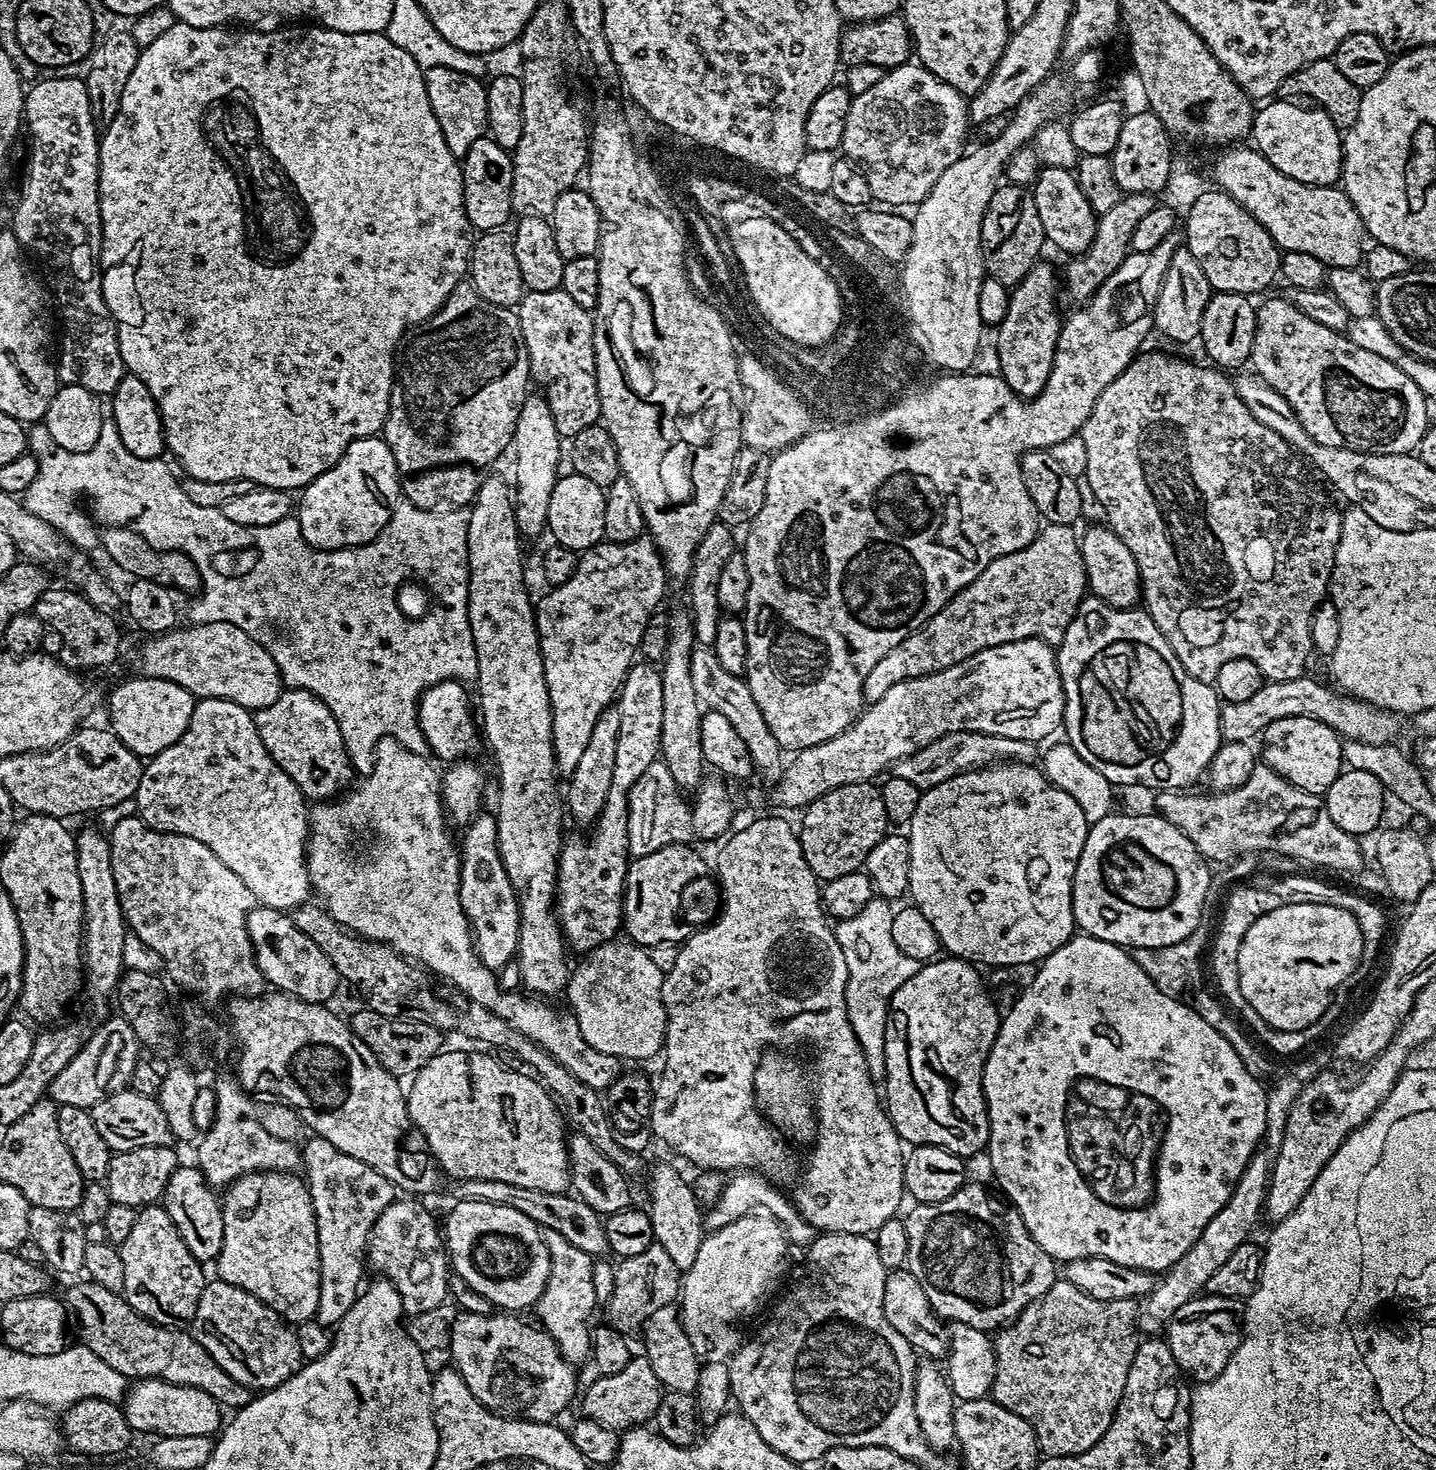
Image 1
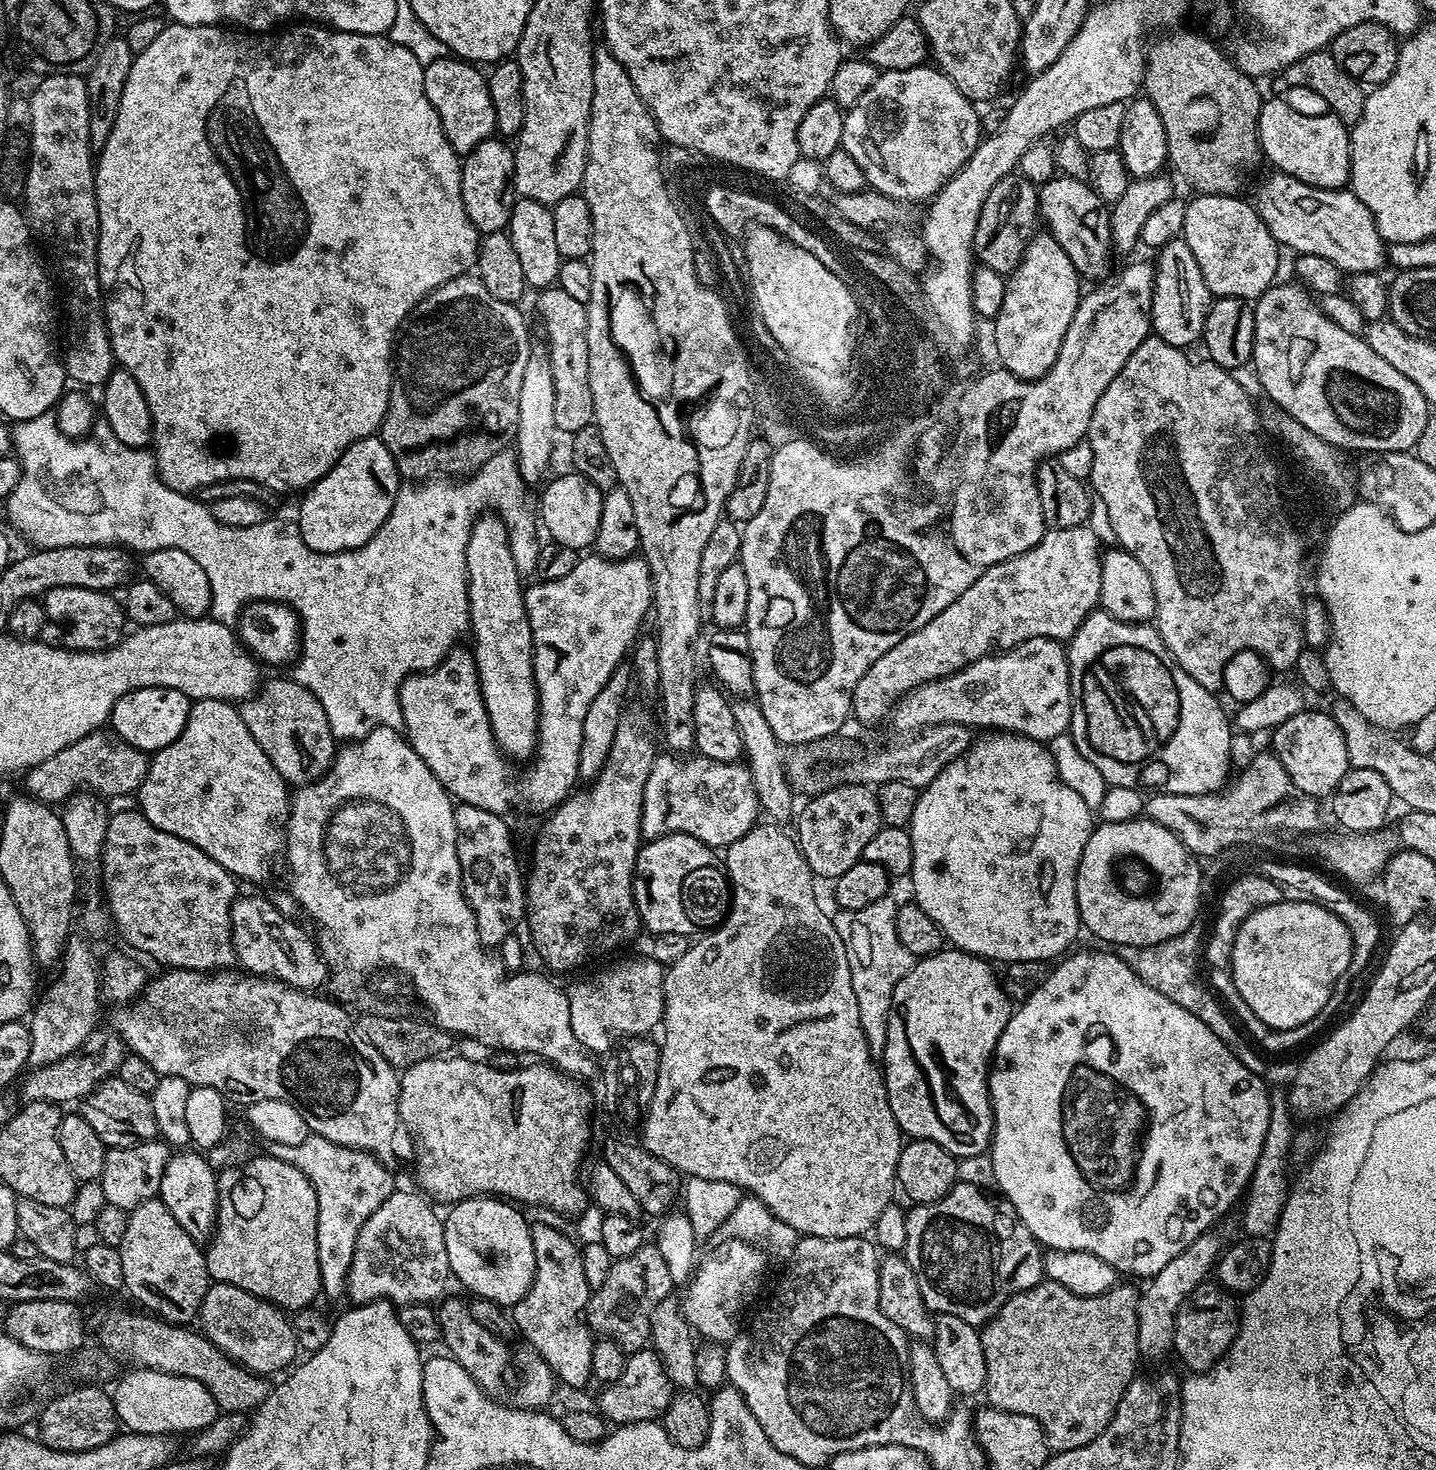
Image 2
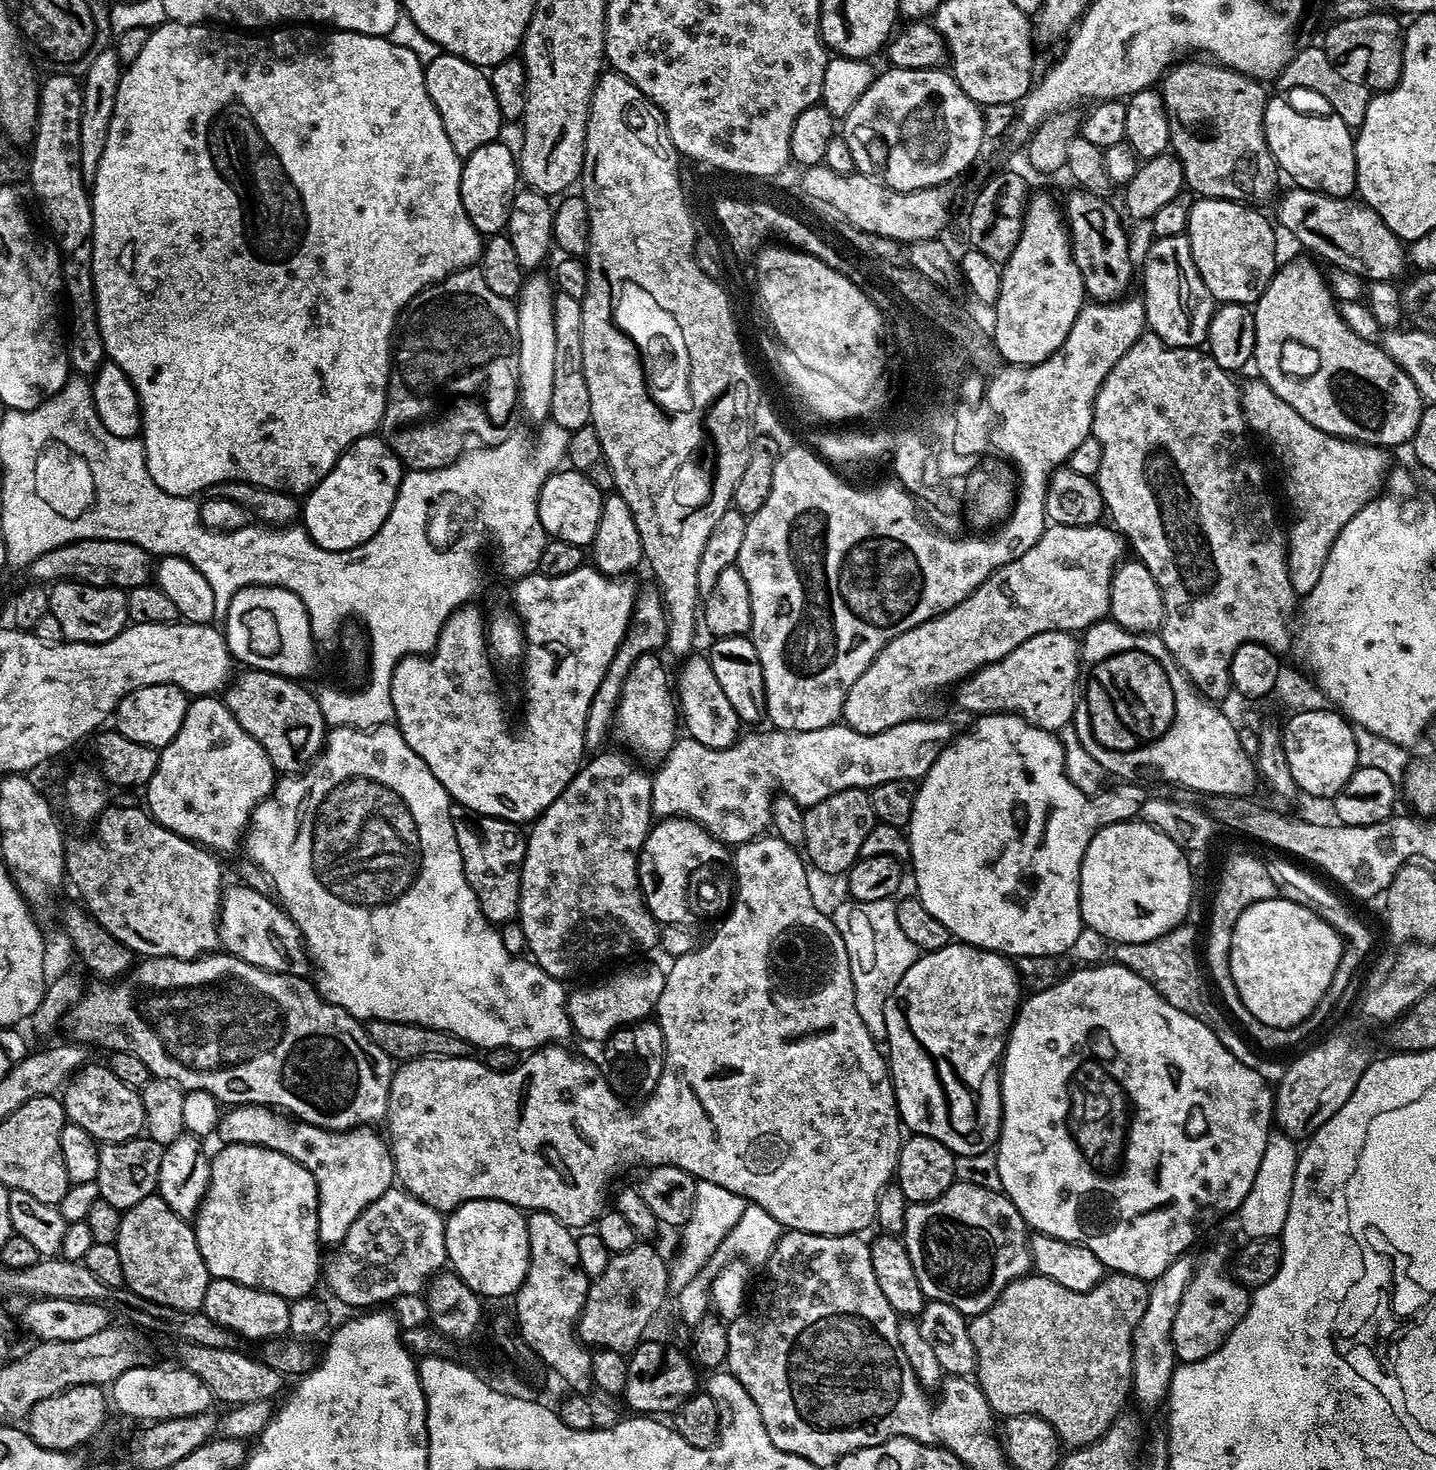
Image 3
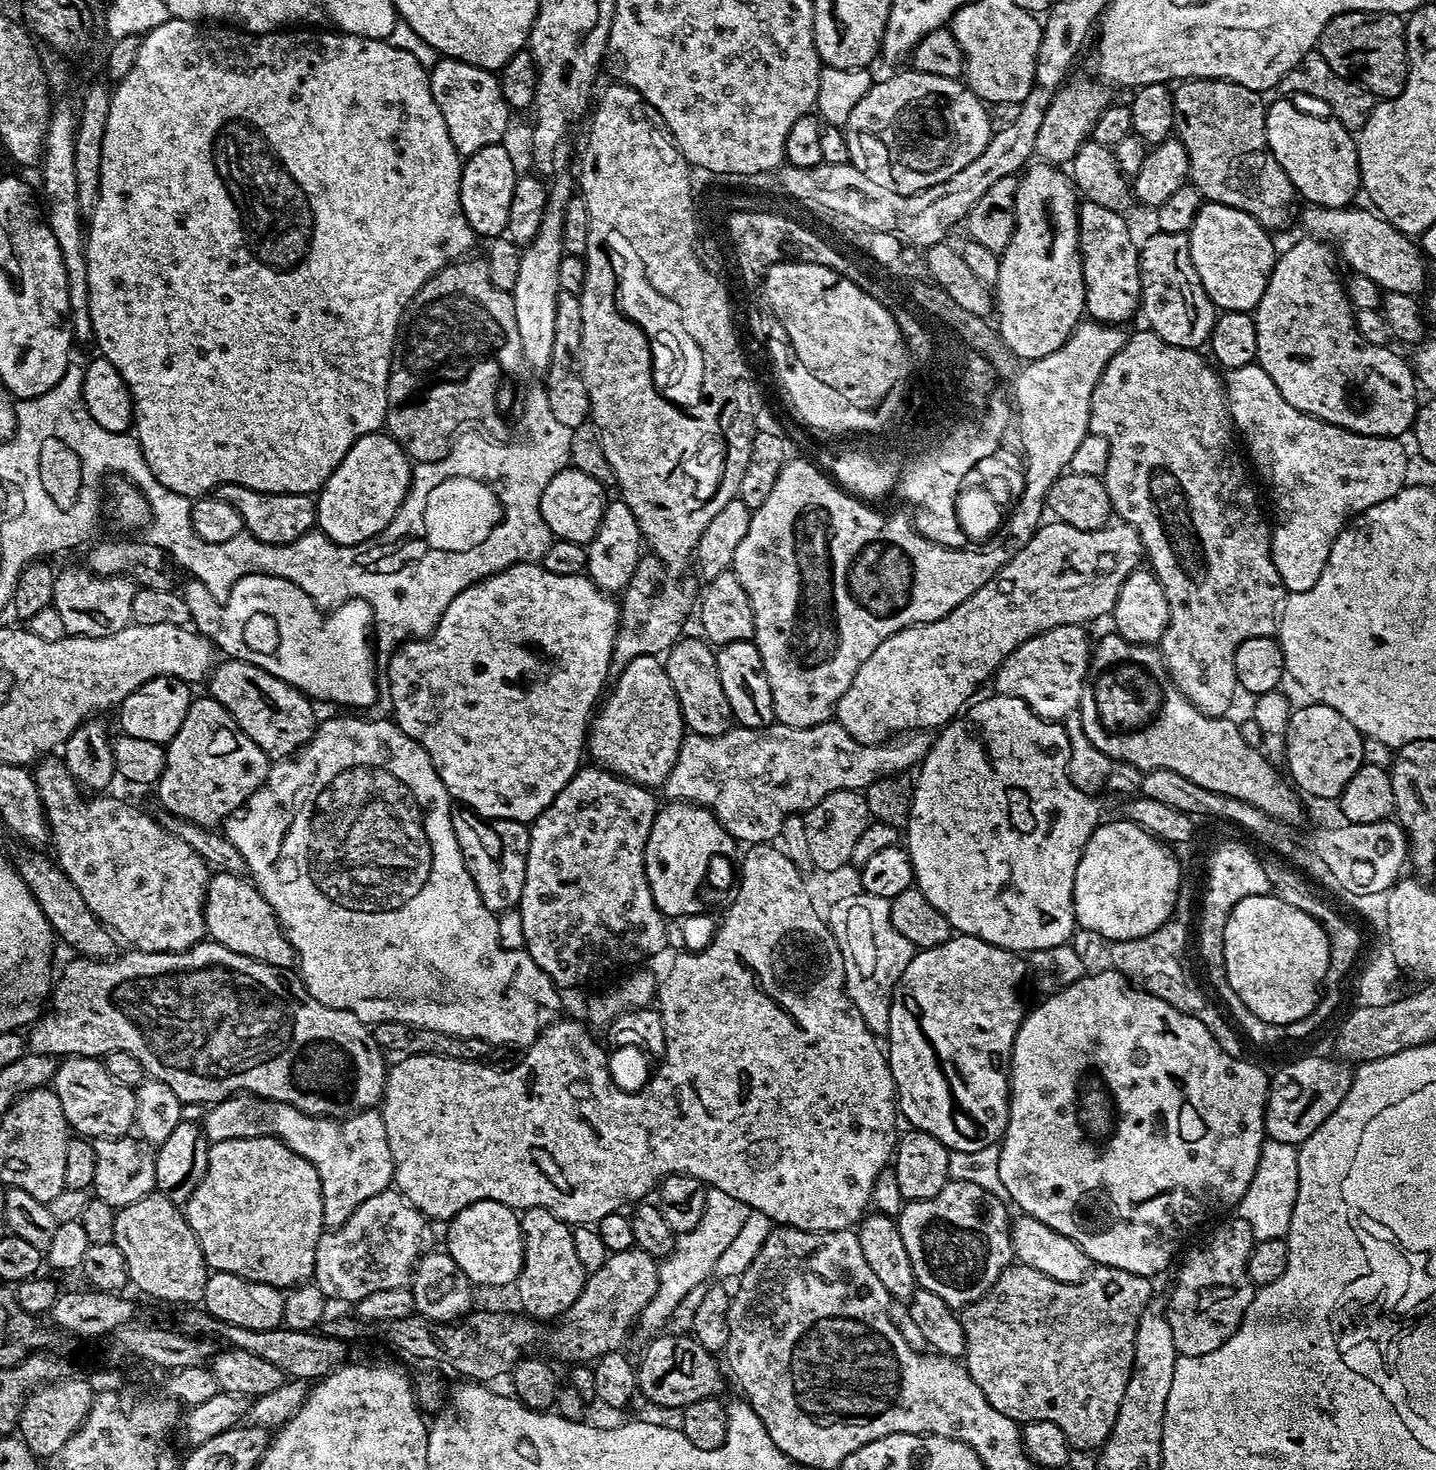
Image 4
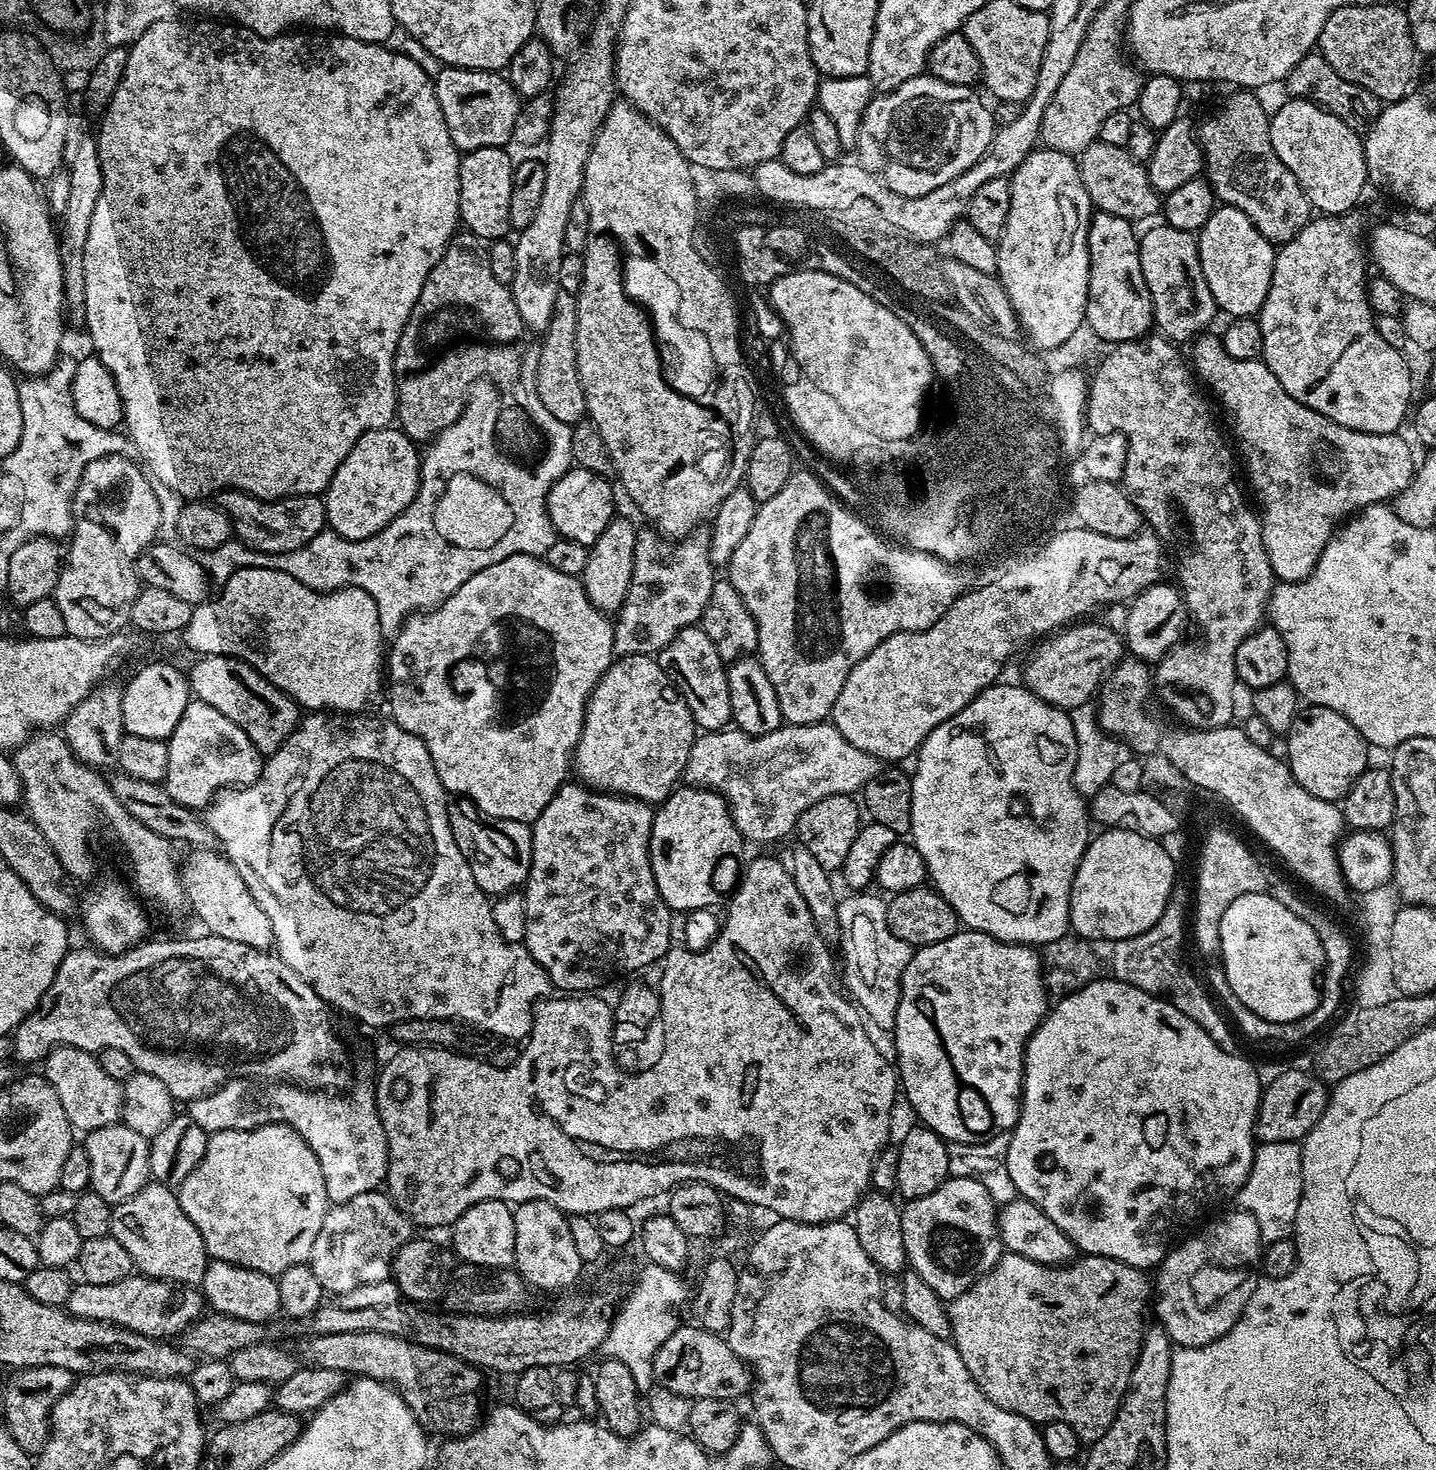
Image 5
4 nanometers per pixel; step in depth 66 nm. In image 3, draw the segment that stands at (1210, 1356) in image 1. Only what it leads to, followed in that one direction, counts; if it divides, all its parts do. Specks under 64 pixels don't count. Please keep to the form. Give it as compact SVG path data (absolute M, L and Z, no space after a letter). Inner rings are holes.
M1212 1248L1204 1257L1199 1257L1196 1273L1182 1294L1178 1314L1174 1314L1172 1341L1177 1361L1193 1364L1218 1350L1228 1335L1238 1326L1246 1314L1250 1299L1249 1289L1243 1288L1230 1271L1230 1256L1220 1248Z

